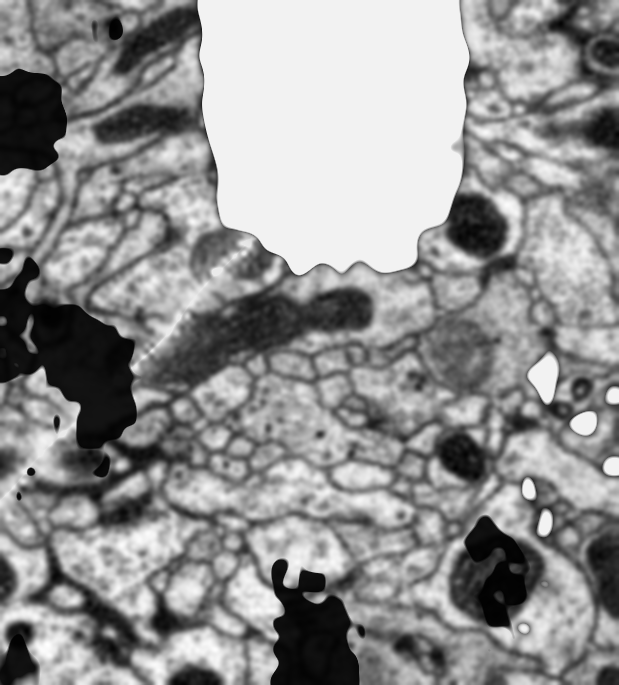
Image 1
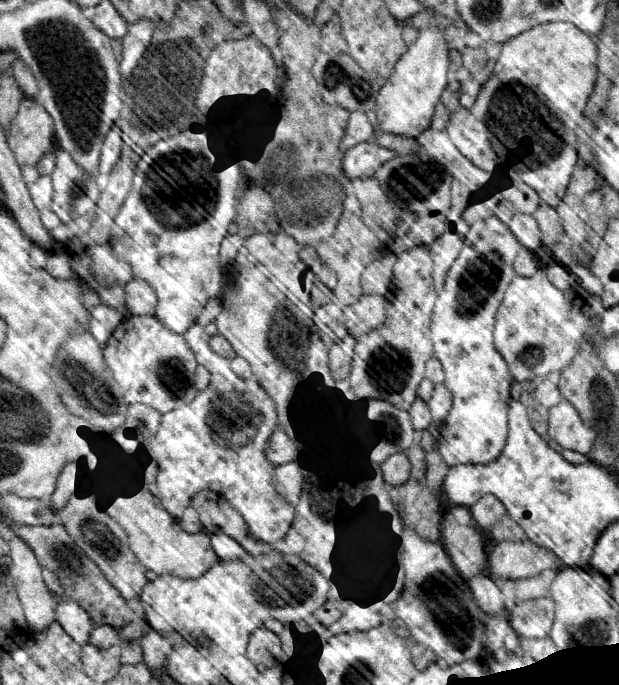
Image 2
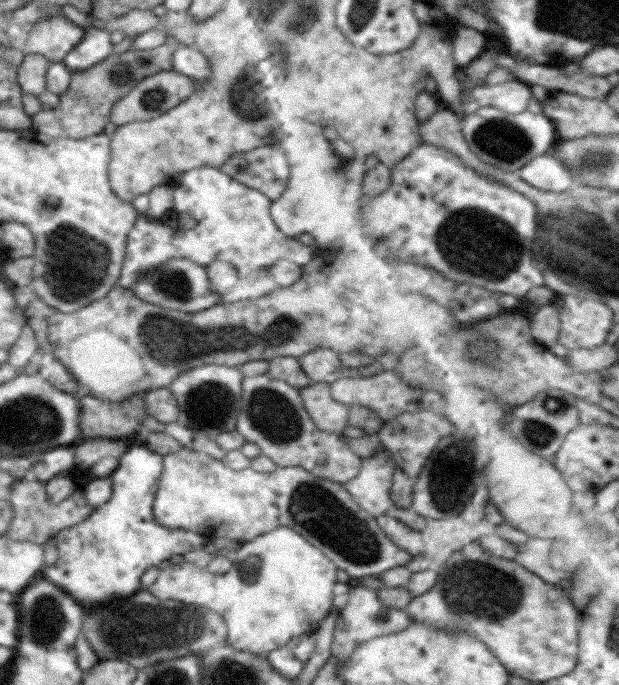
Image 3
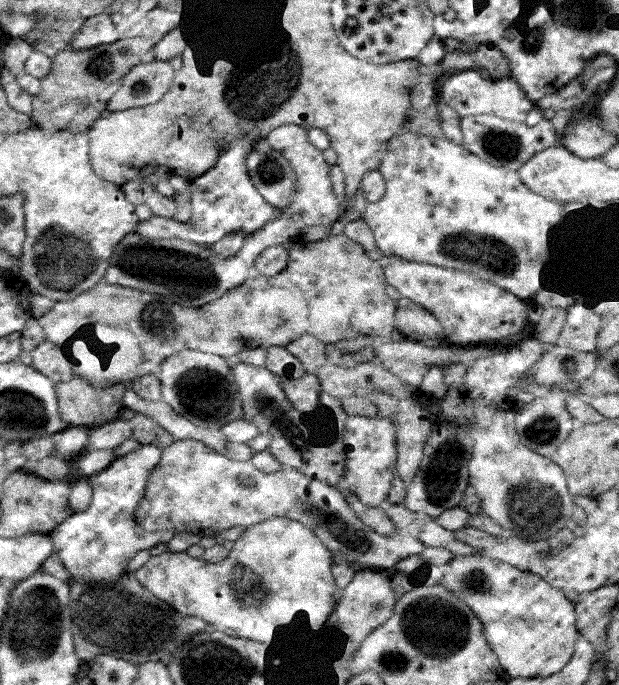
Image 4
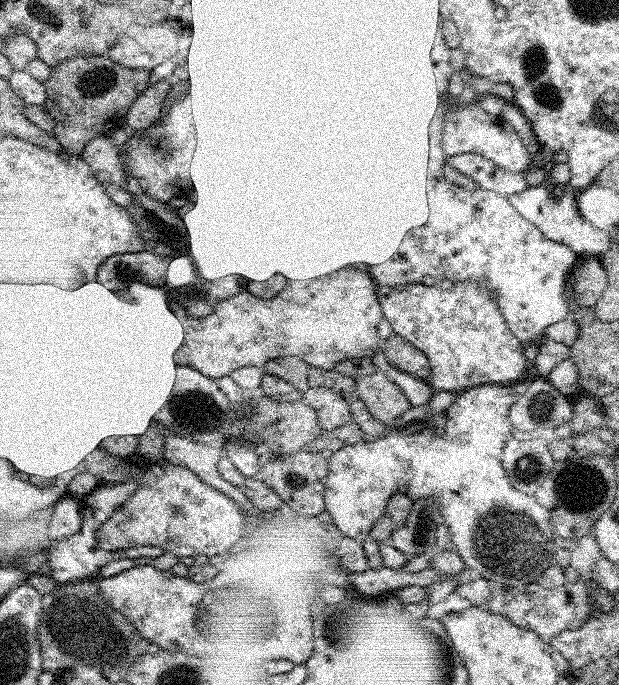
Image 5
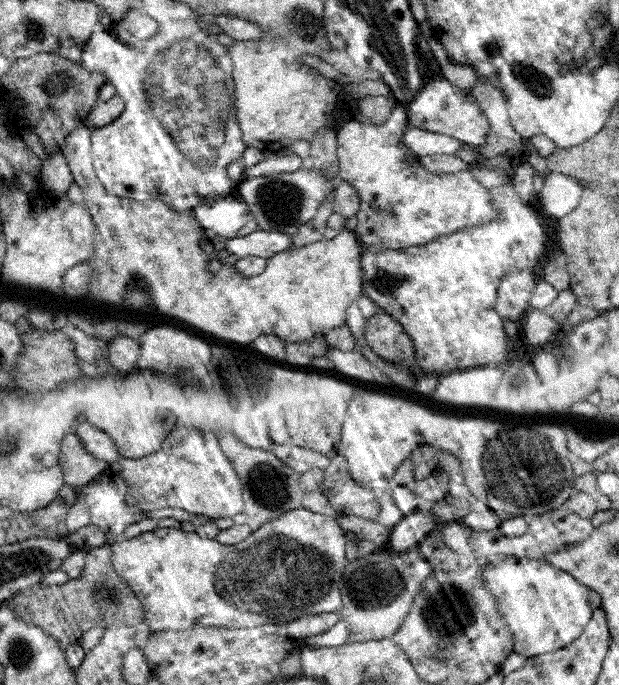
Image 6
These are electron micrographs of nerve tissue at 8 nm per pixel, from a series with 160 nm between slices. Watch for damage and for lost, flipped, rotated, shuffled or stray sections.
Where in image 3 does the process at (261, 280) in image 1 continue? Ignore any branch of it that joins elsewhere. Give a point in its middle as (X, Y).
(236, 238)

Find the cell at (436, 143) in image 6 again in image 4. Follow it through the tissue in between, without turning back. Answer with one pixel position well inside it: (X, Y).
(505, 144)

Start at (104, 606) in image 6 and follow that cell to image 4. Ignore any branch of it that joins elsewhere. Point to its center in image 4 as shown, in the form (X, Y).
(122, 619)

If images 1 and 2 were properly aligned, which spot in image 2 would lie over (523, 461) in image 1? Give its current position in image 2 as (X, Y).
(412, 111)

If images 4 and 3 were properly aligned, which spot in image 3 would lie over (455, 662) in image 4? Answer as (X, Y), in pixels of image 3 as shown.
(459, 668)

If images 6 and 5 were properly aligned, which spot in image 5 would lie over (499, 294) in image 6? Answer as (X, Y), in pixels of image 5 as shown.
(513, 313)

